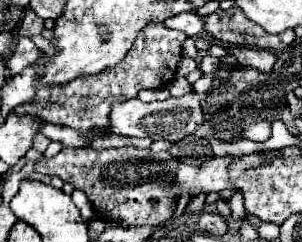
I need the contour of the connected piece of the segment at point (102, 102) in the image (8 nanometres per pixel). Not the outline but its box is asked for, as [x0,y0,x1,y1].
[19,23,187,139]

